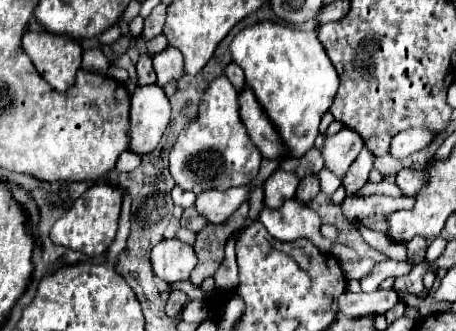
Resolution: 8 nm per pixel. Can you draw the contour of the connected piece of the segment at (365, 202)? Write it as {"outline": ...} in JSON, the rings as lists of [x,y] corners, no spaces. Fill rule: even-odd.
{"outline":[[[346,196],[342,202],[342,210],[344,210],[346,220],[350,220],[350,222],[358,220],[372,230],[386,230],[386,224],[376,224],[376,222],[382,222],[384,216],[394,210],[410,210],[412,206],[414,206],[414,198],[410,198],[410,196],[400,196],[400,198]]]}

